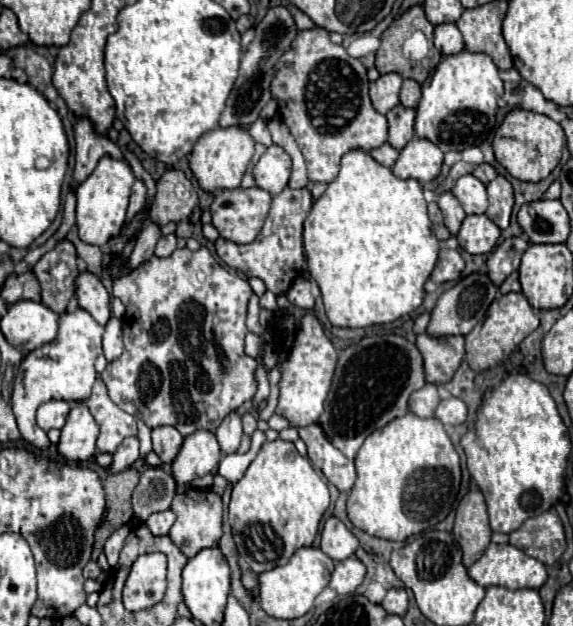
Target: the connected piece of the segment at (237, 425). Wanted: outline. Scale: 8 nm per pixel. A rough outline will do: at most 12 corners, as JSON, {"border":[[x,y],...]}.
{"border":[[236,412],[222,420],[216,438],[222,454],[234,454],[242,438]]}

